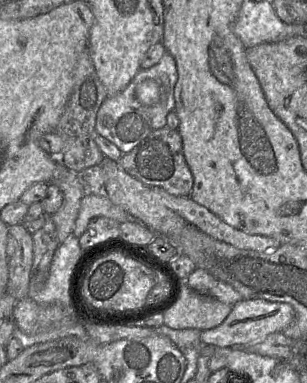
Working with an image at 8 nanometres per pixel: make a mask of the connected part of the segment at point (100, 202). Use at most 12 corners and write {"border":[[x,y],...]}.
{"border":[[104,193],[82,199],[72,236],[89,222],[107,217],[120,224],[139,222]]}

